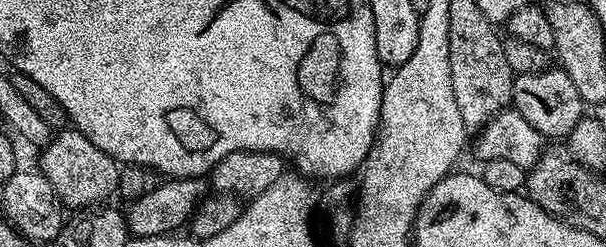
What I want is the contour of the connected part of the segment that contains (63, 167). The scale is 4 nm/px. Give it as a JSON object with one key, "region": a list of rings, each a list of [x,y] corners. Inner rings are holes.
{"region":[[[66,127],[56,130],[40,153],[39,172],[45,176],[47,183],[51,183],[55,195],[66,210],[88,211],[108,202],[105,200],[117,193],[121,174],[118,162],[111,155],[99,151],[99,147],[95,147],[95,143],[91,143],[91,139],[87,139],[87,135],[77,129]]]}

